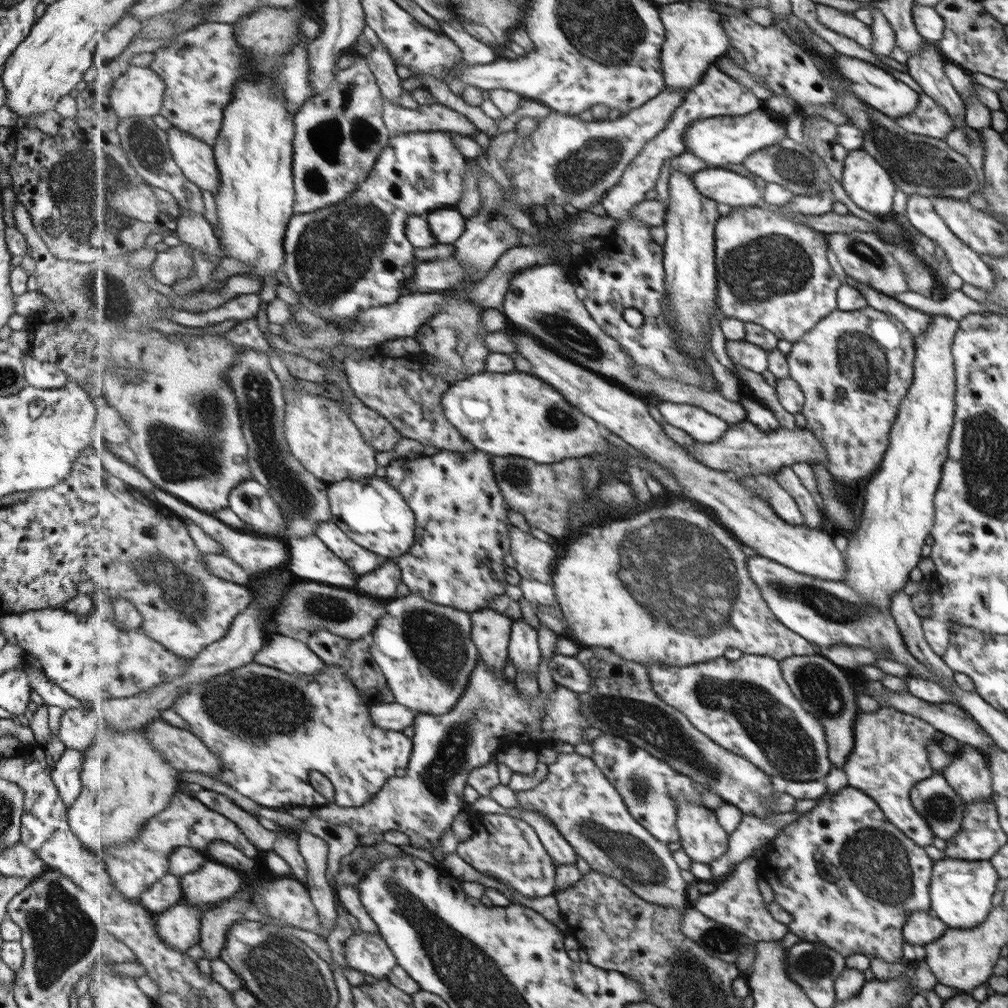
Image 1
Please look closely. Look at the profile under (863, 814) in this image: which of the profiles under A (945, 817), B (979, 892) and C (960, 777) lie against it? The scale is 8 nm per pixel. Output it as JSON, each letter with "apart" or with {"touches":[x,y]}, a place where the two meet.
{"A":"apart","B":{"touches":[928,891]},"C":"apart"}

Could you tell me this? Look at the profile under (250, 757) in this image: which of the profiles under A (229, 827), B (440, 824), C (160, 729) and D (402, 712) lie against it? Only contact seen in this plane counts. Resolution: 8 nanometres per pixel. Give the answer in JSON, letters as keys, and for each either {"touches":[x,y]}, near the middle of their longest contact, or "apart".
{"A":"apart","B":{"touches":[356,805]},"C":{"touches":[210,749]},"D":{"touches":[381,726]}}

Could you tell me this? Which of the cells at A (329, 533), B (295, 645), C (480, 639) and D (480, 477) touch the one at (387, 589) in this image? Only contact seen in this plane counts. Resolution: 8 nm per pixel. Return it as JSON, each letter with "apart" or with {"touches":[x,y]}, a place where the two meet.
{"A":{"touches":[374,569]},"B":"apart","C":"apart","D":{"touches":[400,569]}}

